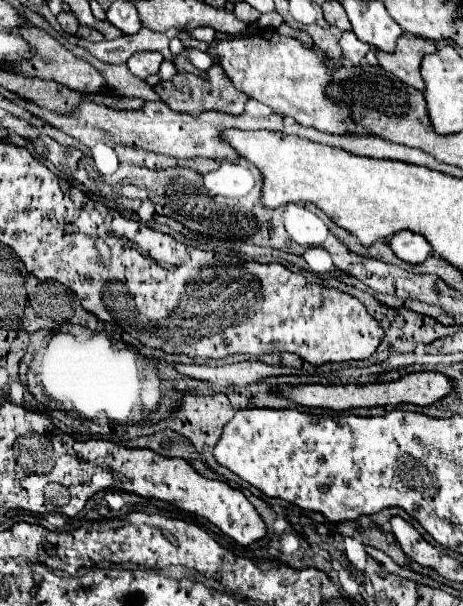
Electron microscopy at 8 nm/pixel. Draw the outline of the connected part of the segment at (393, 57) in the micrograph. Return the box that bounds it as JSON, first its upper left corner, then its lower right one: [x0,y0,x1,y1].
[377,34,437,90]

